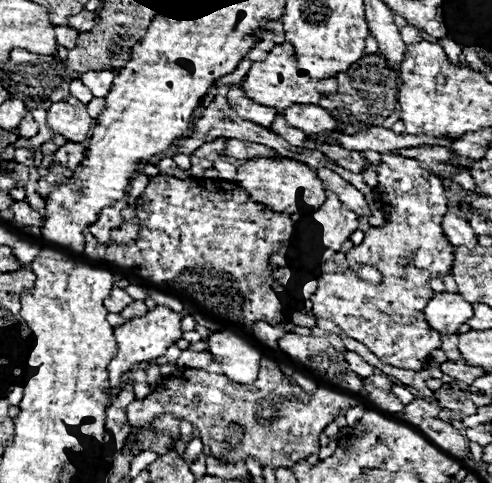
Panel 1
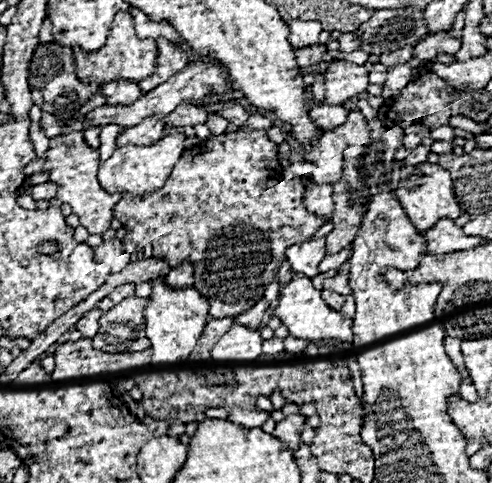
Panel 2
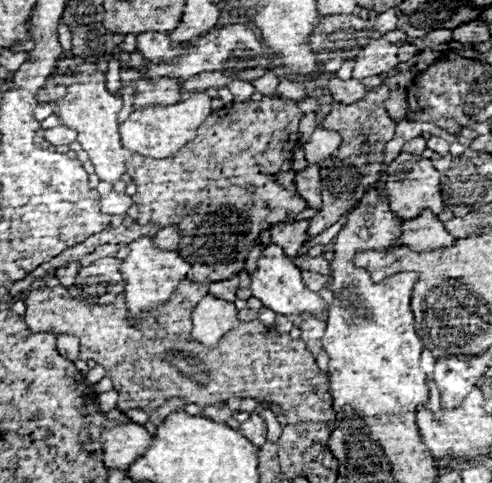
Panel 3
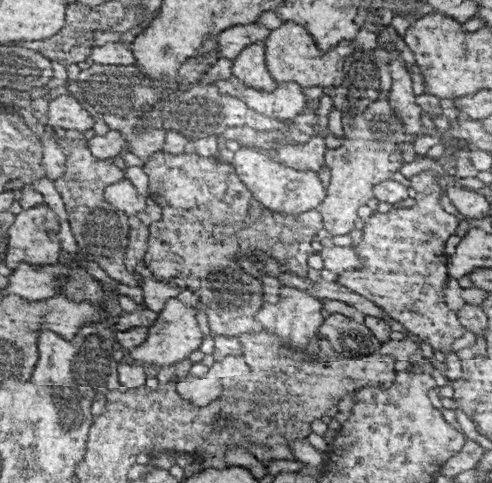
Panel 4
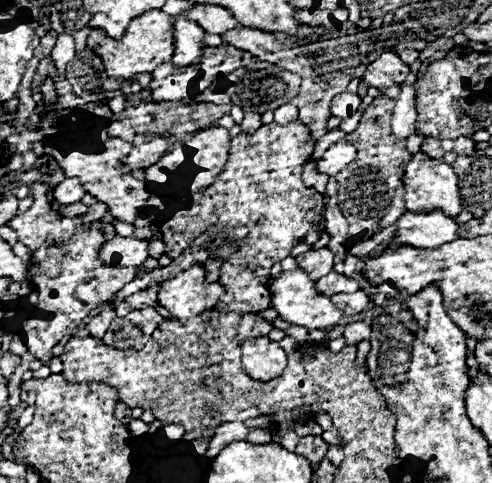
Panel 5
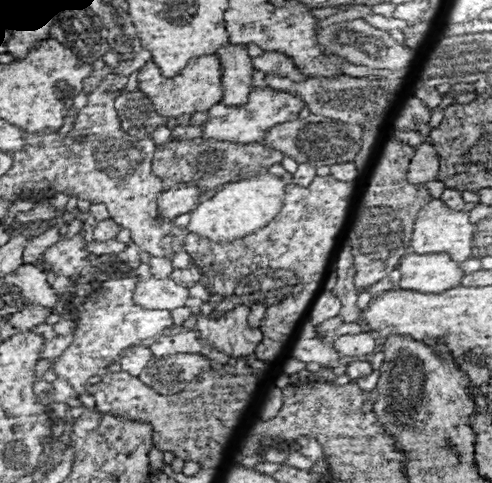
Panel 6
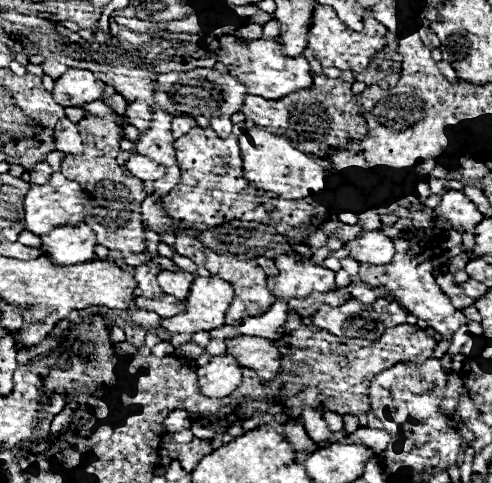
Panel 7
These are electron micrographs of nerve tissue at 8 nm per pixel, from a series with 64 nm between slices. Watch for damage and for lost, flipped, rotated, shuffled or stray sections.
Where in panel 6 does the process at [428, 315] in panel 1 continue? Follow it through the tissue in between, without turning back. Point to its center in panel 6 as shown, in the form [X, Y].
[27, 287]

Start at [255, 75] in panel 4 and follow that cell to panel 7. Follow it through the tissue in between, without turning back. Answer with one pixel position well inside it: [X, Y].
[295, 13]

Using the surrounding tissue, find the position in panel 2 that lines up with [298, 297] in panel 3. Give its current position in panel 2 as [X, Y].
[321, 320]

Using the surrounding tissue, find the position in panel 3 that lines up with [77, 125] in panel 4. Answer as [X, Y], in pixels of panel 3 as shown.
[369, 71]

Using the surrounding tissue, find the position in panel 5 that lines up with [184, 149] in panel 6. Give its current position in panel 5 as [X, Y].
[139, 110]

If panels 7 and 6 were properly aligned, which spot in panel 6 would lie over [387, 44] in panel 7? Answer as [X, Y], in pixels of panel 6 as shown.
[132, 90]

